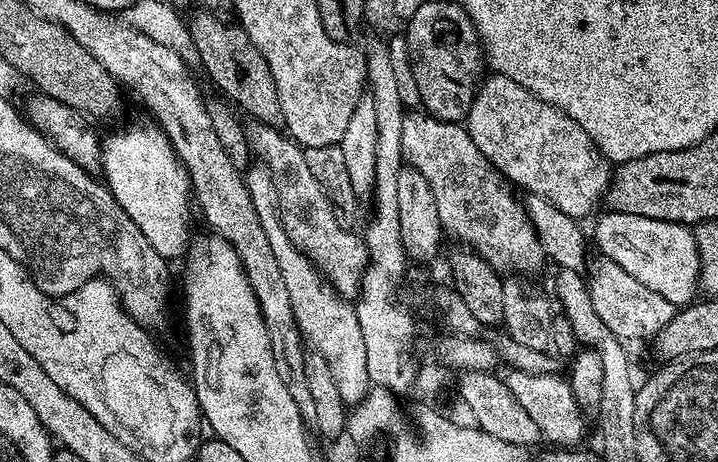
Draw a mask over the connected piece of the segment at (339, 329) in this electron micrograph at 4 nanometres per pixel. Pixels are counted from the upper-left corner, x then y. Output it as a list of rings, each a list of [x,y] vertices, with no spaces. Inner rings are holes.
[[[256,162],[253,165],[252,169],[249,167],[243,173],[246,190],[250,194],[250,202],[254,202],[258,222],[262,222],[262,230],[266,230],[266,242],[270,242],[270,250],[274,250],[278,270],[282,270],[282,279],[286,282],[286,291],[290,293],[290,306],[294,306],[294,318],[300,335],[315,355],[326,358],[334,386],[338,386],[338,394],[342,394],[345,405],[355,406],[369,395],[370,389],[366,344],[362,342],[362,326],[358,326],[356,305],[333,288],[312,257],[307,256],[286,234],[284,221],[280,219],[280,203],[274,190],[274,180],[263,164]]]

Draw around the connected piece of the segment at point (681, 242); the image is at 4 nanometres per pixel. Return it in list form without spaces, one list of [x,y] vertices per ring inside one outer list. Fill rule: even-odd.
[[[611,210],[605,213],[605,216],[596,224],[596,244],[600,247],[599,255],[605,260],[613,260],[618,266],[622,266],[626,274],[638,278],[642,286],[648,286],[650,290],[654,290],[654,294],[666,298],[666,302],[670,302],[673,306],[687,306],[693,303],[695,296],[692,295],[697,295],[700,283],[700,255],[696,249],[693,229],[658,218],[644,218],[637,214]]]

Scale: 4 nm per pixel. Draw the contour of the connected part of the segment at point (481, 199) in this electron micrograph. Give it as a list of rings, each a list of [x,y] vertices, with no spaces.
[[[423,110],[409,111],[402,122],[402,150],[405,161],[430,182],[434,202],[438,202],[440,226],[447,235],[449,232],[461,240],[461,245],[481,256],[500,274],[528,277],[546,264],[544,247],[528,221],[525,205],[512,197],[513,189],[505,184],[482,150],[474,146],[463,123],[436,120]]]

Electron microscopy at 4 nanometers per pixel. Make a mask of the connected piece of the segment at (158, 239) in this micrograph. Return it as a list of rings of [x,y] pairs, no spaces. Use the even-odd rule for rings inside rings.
[[[147,123],[132,124],[121,132],[103,137],[100,150],[102,180],[130,222],[142,230],[146,242],[150,242],[150,246],[154,246],[165,260],[175,262],[187,253],[190,243],[188,223],[194,213],[192,180],[184,164],[176,157],[168,135],[155,123]]]

